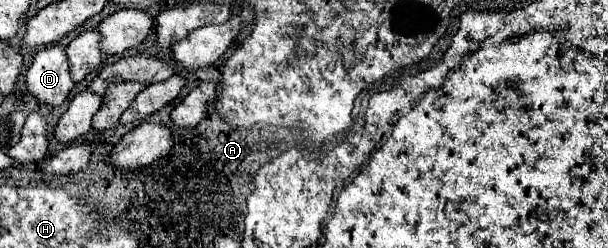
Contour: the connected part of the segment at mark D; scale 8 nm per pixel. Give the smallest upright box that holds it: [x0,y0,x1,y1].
[26,44,74,104]

